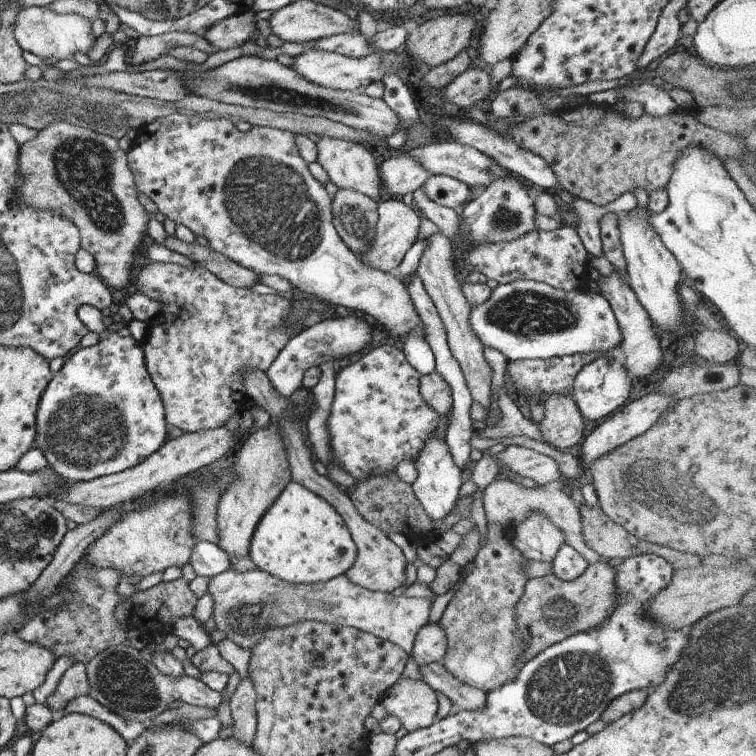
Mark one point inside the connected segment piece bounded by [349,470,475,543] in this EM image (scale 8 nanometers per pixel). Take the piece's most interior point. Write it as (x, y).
(387, 502)

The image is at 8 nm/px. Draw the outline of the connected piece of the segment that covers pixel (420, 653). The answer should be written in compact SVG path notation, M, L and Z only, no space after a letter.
M428 622L416 636L411 657L420 667L442 662L447 648L447 639L439 622Z

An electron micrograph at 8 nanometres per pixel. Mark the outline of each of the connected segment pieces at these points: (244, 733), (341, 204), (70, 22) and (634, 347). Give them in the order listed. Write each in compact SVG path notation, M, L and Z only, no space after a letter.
M247 676L241 680L229 704L232 709L232 719L234 719L234 734L231 738L248 747L253 746L257 730L255 701L256 692L251 679Z
M339 189L331 199L335 230L358 258L373 243L378 208L378 202L353 189Z
M47 6L24 7L20 10L13 32L22 51L28 51L40 59L56 58L57 61L74 59L77 52L88 55L97 38L92 34L90 20L75 13L56 13Z
M615 269L610 276L600 275L596 281L600 294L610 303L618 326L620 326L620 332L622 332L622 344L620 344L620 348L626 355L626 362L623 365L632 378L650 376L662 364L664 358L662 356L660 340L656 336L654 326L652 326L652 322L650 321L650 315L646 312L644 306L640 304L630 284L622 280L618 269Z

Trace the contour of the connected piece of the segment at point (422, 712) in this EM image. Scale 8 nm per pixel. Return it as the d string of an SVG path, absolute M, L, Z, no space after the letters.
M400 678L381 698L389 715L400 720L402 733L429 728L438 714L437 693L424 680Z

